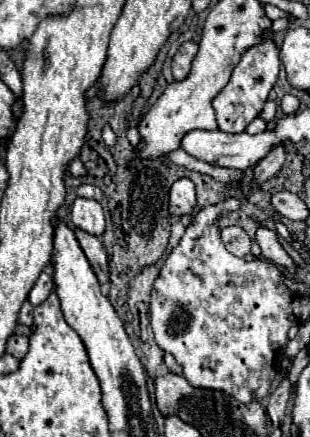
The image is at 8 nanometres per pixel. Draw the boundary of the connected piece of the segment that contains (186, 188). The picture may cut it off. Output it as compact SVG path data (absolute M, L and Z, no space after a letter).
M177 179L169 193L169 213L183 217L195 207L195 187L191 179Z

